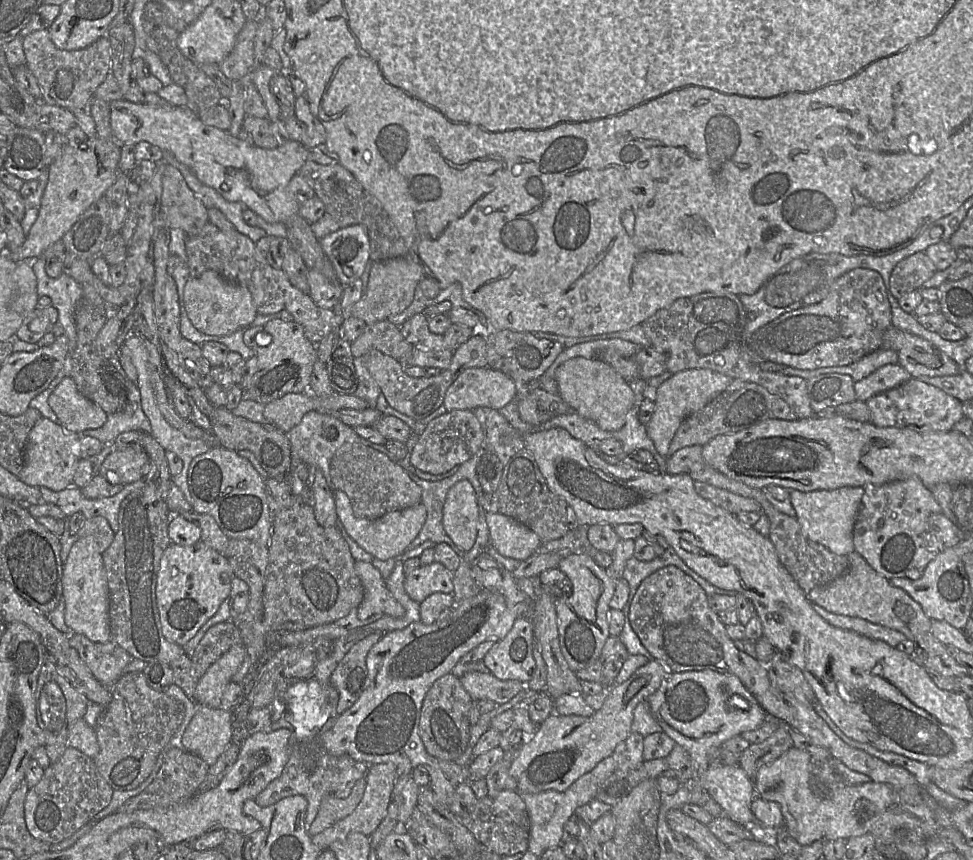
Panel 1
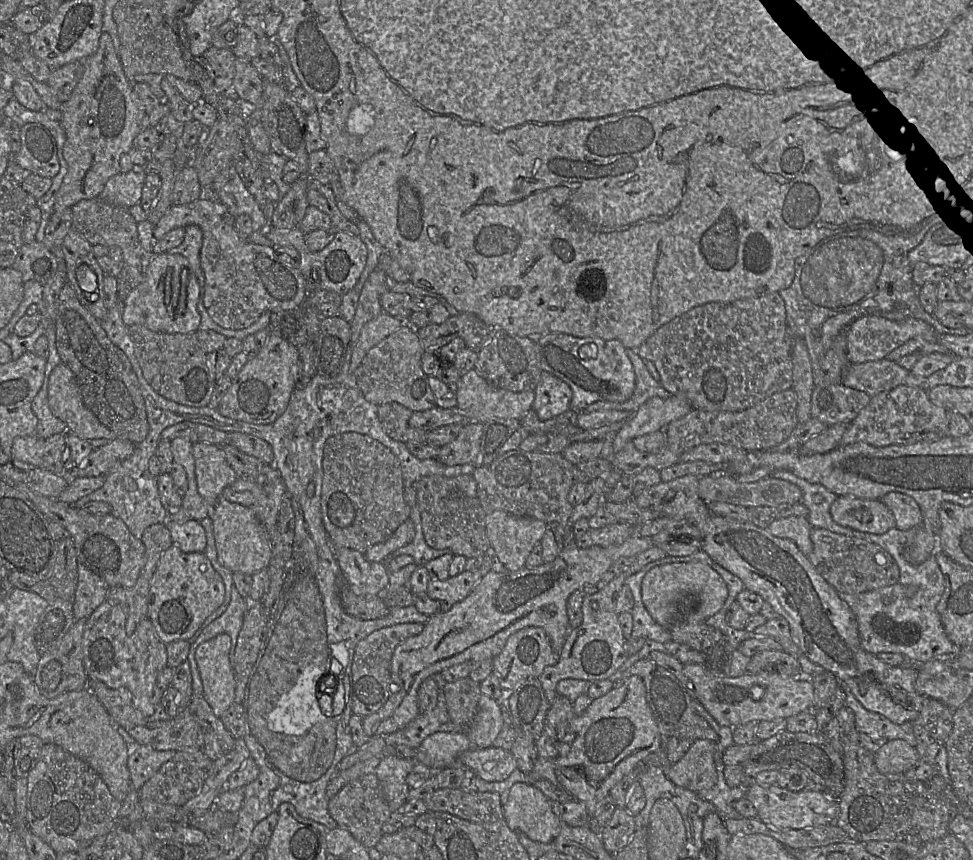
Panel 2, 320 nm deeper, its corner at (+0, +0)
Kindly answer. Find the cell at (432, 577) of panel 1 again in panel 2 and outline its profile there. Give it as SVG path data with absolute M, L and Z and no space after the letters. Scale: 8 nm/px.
M464 570L446 580L433 580L428 583L428 596L440 603L440 612L449 611L452 606L465 599L482 579L479 570Z

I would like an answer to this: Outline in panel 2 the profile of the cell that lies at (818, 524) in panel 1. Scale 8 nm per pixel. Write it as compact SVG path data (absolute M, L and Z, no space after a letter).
M838 496L830 513L839 525L860 532L881 535L895 528L893 513L881 500Z

